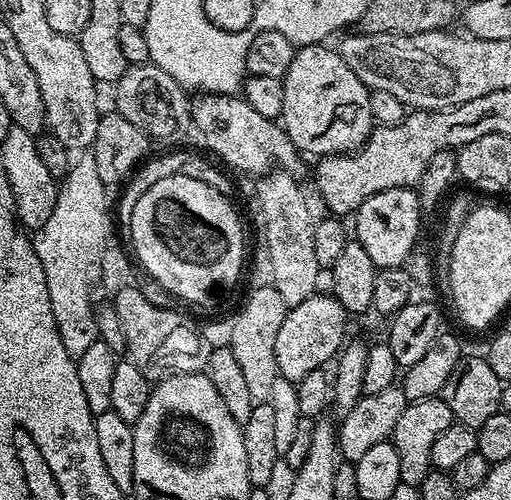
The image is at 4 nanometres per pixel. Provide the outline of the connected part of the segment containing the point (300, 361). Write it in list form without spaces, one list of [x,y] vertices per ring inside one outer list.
[[[316,292],[309,300],[290,307],[285,316],[285,324],[281,324],[281,332],[277,332],[279,376],[298,384],[305,376],[309,376],[309,372],[324,369],[344,345],[343,333],[347,330],[347,321],[347,311],[327,292]]]

